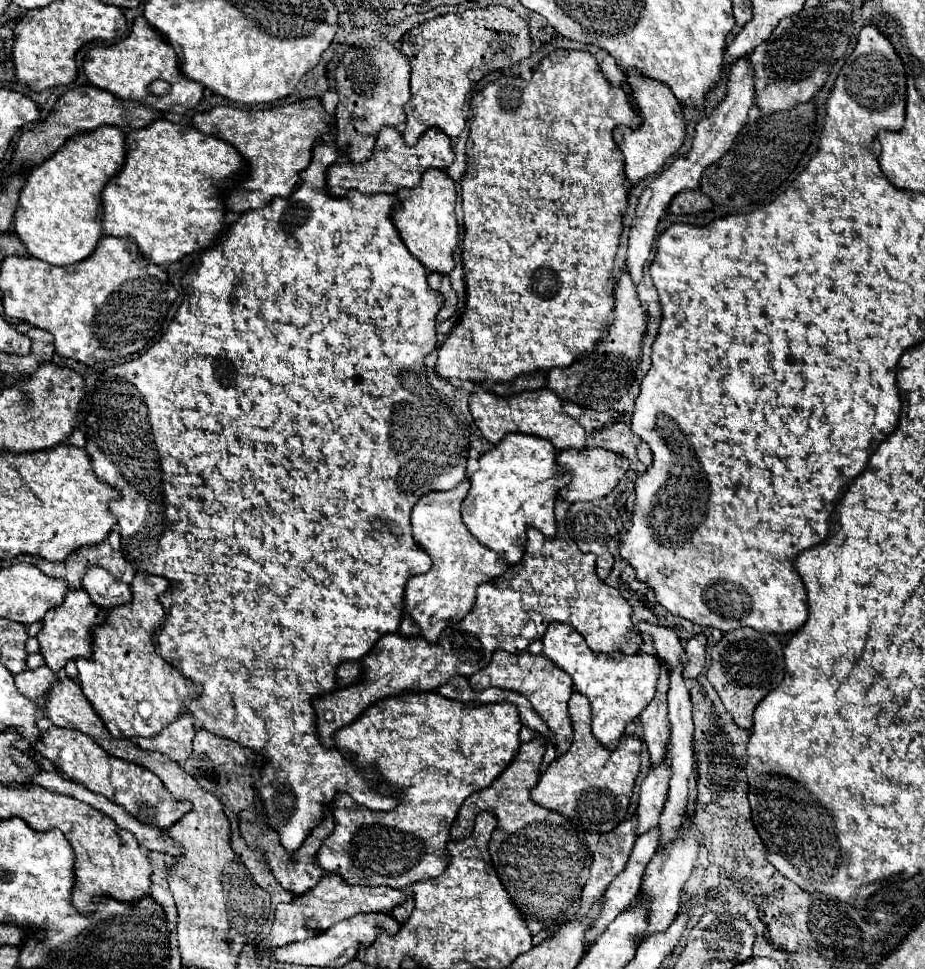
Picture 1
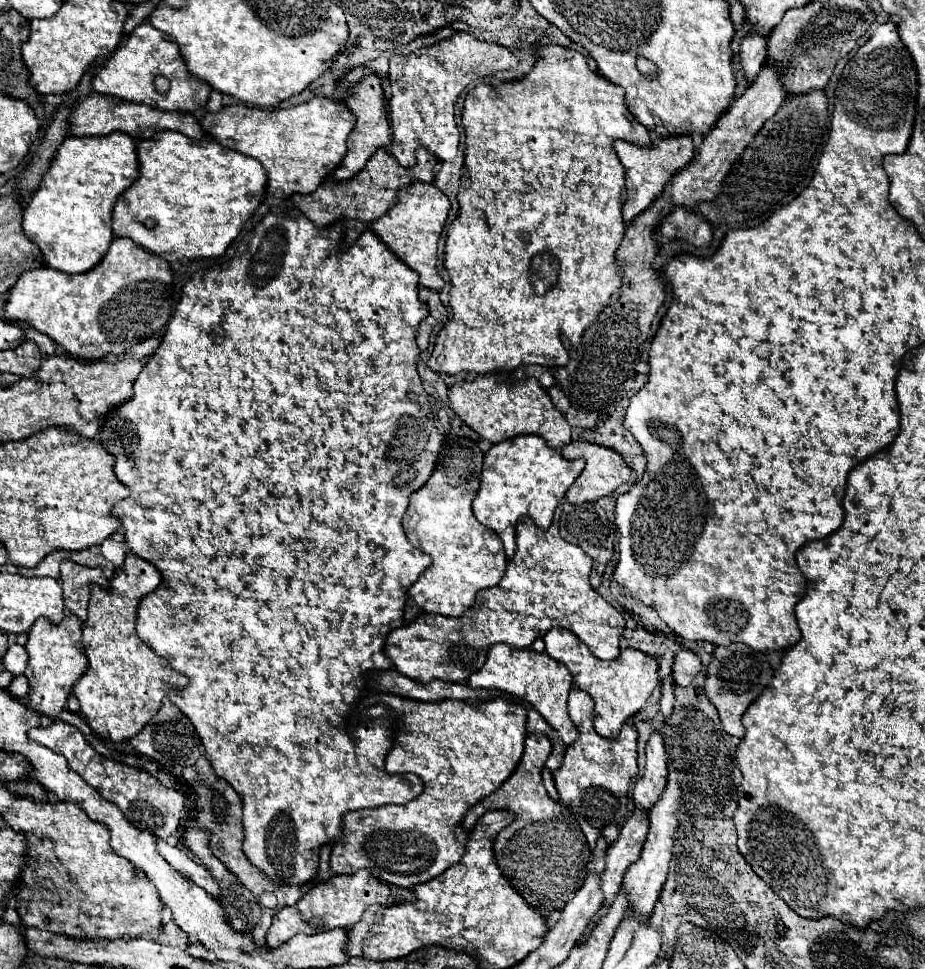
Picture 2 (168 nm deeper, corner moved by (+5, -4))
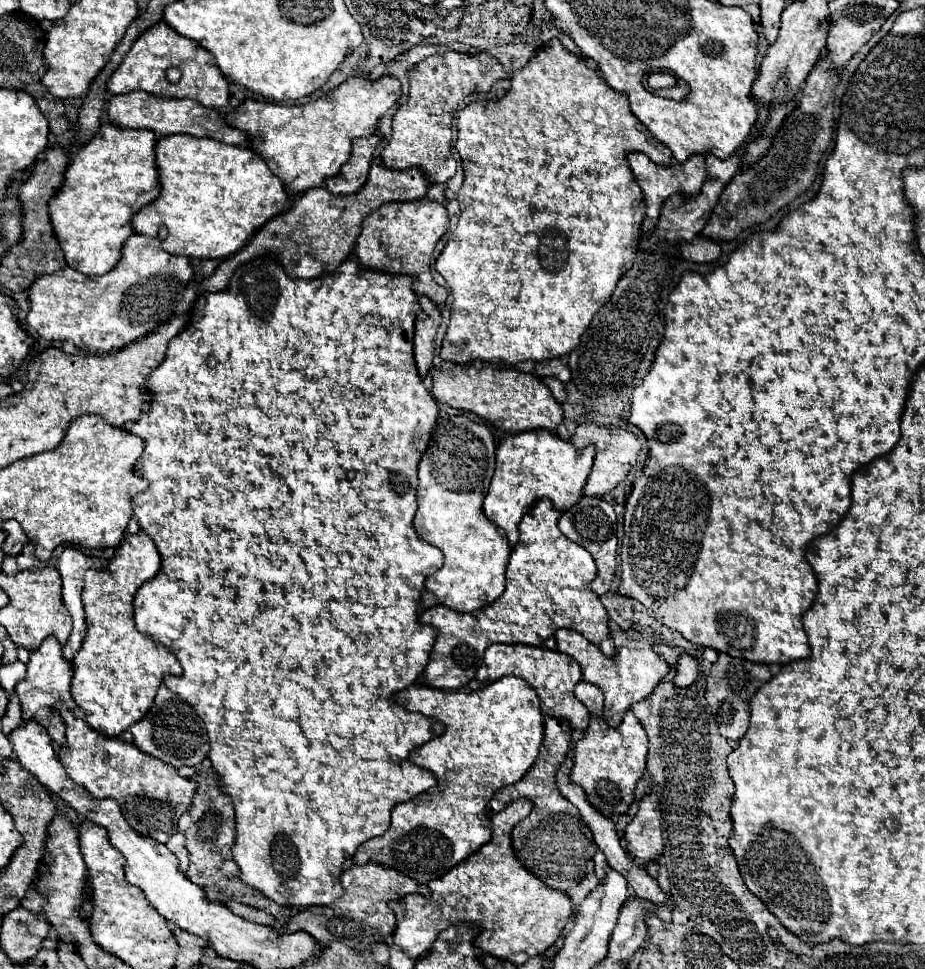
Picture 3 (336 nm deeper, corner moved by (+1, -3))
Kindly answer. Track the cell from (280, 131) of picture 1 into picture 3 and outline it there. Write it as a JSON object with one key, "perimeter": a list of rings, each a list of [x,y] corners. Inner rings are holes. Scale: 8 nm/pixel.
{"perimeter":[[[350,76],[346,82],[342,82],[332,94],[318,98],[308,104],[300,106],[282,106],[276,102],[266,102],[266,100],[244,100],[238,108],[234,108],[226,116],[226,124],[240,128],[248,132],[252,138],[250,148],[258,152],[268,168],[286,184],[288,194],[294,196],[298,192],[310,190],[314,186],[320,186],[326,178],[336,176],[344,162],[348,162],[350,152],[352,152],[352,140],[358,136],[370,136],[378,128],[378,120],[390,110],[390,106],[400,98],[400,82],[394,76],[380,76],[376,80],[370,80],[368,76]]]}

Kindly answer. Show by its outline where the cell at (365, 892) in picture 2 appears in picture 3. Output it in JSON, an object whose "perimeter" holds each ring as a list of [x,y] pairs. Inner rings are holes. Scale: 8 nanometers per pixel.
{"perimeter":[[[352,864],[348,870],[344,870],[342,874],[342,886],[344,886],[344,896],[338,900],[338,904],[334,904],[332,908],[326,906],[312,906],[306,908],[304,912],[298,912],[296,916],[292,916],[286,924],[286,932],[306,932],[310,934],[316,942],[328,946],[330,942],[338,940],[344,942],[348,948],[358,948],[360,942],[372,944],[372,942],[386,942],[394,930],[396,930],[396,918],[392,914],[392,910],[388,908],[388,902],[398,900],[406,894],[418,892],[428,896],[430,890],[426,884],[420,884],[392,868],[380,866],[380,864]]]}

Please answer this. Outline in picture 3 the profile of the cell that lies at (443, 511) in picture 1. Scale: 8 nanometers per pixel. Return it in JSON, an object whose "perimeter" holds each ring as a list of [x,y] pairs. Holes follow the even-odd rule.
{"perimeter":[[[438,402],[438,406],[440,416],[432,430],[428,450],[418,462],[418,512],[414,516],[414,528],[422,540],[444,552],[444,566],[426,580],[426,590],[430,590],[440,604],[452,610],[474,612],[492,604],[504,592],[504,572],[512,550],[504,532],[496,528],[482,512],[482,500],[494,474],[496,442],[488,424],[480,424],[478,418],[470,418],[464,412],[456,414],[456,408],[450,408],[448,404]]]}

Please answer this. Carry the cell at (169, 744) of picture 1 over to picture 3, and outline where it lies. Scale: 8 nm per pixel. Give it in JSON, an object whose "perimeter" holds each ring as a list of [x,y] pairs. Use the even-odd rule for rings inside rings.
{"perimeter":[[[164,684],[158,688],[158,694],[156,694],[154,704],[148,710],[148,714],[140,722],[136,722],[130,728],[130,732],[134,736],[134,744],[142,752],[146,752],[154,758],[160,758],[160,760],[172,764],[174,768],[198,766],[208,756],[208,750],[210,750],[206,726],[200,720],[200,716],[192,710],[192,706],[188,706],[178,694],[168,690]]]}

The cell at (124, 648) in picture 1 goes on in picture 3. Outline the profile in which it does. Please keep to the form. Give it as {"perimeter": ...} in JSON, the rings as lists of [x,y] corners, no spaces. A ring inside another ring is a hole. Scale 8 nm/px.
{"perimeter":[[[138,530],[136,534],[126,534],[120,546],[116,548],[114,556],[110,558],[106,570],[88,570],[84,576],[84,592],[82,592],[82,602],[86,610],[86,636],[82,642],[80,652],[74,656],[74,680],[72,680],[72,698],[80,706],[80,710],[86,716],[86,722],[102,736],[106,738],[116,738],[124,730],[128,730],[134,722],[138,722],[148,708],[154,702],[156,690],[162,684],[162,678],[166,674],[180,674],[182,666],[176,660],[176,656],[162,644],[150,640],[148,636],[142,636],[136,626],[134,626],[134,612],[132,612],[132,600],[136,590],[150,580],[154,574],[160,570],[160,554],[156,550],[156,544],[152,538],[144,532]]]}

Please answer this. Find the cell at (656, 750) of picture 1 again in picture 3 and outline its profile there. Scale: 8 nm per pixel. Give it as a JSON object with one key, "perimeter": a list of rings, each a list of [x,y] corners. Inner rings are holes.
{"perimeter":[[[656,792],[648,794],[640,802],[638,814],[626,826],[626,850],[640,858],[644,866],[652,862],[652,858],[660,858],[664,844],[662,844],[662,812],[658,808]]]}

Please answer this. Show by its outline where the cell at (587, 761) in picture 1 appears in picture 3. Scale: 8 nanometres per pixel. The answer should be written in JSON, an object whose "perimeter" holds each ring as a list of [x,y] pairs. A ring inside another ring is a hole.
{"perimeter":[[[580,680],[574,688],[574,694],[590,710],[590,726],[588,726],[584,738],[578,740],[574,746],[574,768],[572,768],[570,778],[574,784],[580,784],[586,790],[590,804],[600,814],[616,820],[634,802],[636,782],[642,778],[642,772],[646,768],[648,738],[646,738],[642,724],[632,714],[632,710],[626,712],[626,716],[618,728],[606,726],[606,722],[602,718],[604,696],[596,684]]]}

